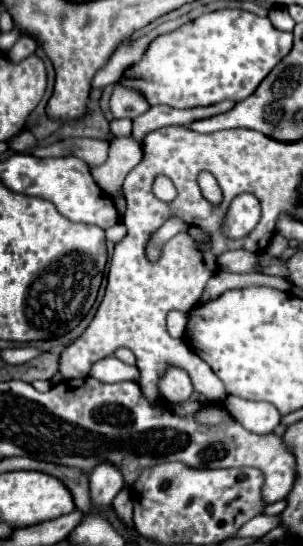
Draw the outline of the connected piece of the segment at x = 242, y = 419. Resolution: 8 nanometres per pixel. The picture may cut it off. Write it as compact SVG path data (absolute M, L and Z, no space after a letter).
M238 396L226 398L226 410L230 410L244 428L248 428L250 432L256 432L256 434L272 432L282 420L282 414L272 404L250 402L250 400L244 400Z

